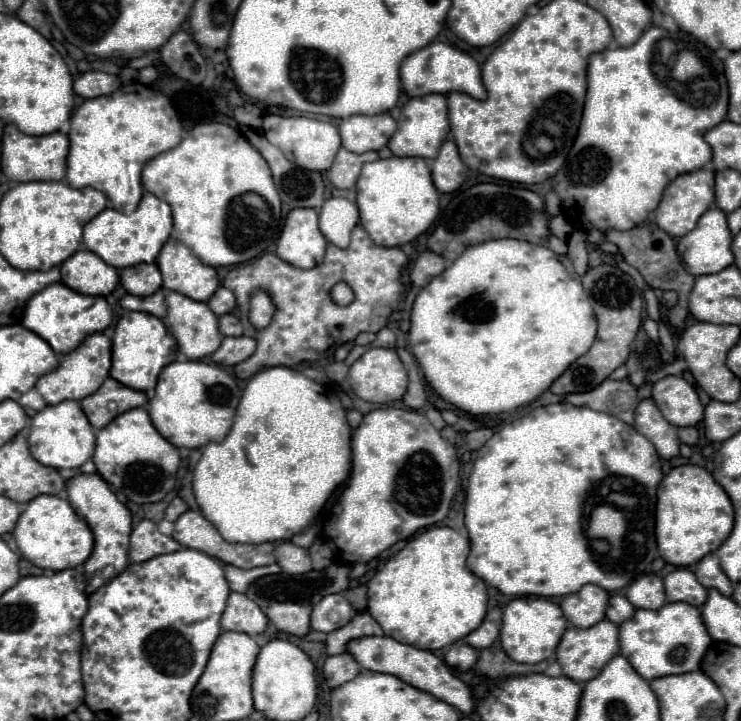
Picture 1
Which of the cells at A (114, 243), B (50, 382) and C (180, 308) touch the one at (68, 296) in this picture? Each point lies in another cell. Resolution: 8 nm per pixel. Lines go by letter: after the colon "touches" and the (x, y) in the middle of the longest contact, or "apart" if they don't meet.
A: apart
B: touches (81, 343)
C: apart

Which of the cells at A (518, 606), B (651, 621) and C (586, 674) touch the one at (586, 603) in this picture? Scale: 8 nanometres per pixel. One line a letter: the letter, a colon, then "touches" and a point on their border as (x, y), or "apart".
A: touches (563, 613)
B: apart
C: touches (588, 626)

